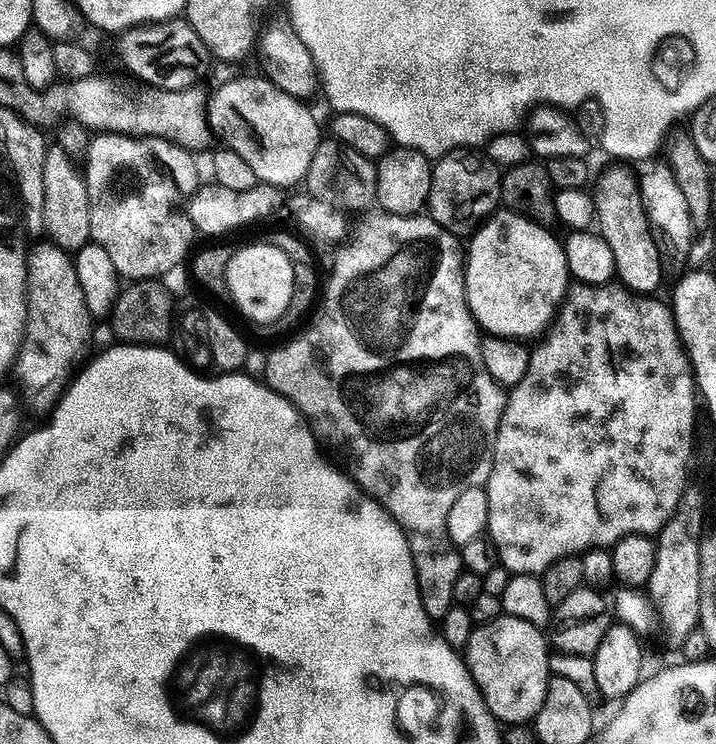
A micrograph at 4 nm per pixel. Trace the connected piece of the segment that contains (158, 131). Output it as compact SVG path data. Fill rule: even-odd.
M93 74L81 80L73 80L67 85L68 93L64 100L72 111L69 112L71 119L78 121L83 128L97 133L123 132L170 137L189 150L197 150L213 139L212 130L208 126L206 92L203 92L203 87L187 88L181 92L157 91L152 95L156 96L156 100L152 96L131 100L114 81L100 75Z

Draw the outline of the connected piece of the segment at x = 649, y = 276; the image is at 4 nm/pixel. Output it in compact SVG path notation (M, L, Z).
M628 166L616 167L620 168L610 168L605 172L600 189L595 189L594 224L606 246L610 246L610 254L614 258L615 279L633 294L652 294L660 284L660 264L662 265L660 246L656 242L656 237L652 235L650 222L644 213L637 173L635 171L632 173L628 169L631 167Z

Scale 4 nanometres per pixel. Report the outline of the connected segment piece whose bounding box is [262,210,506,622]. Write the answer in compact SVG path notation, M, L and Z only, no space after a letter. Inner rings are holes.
M376 210L368 215L363 217L363 219L365 218L364 225L357 230L356 240L349 239L343 246L335 249L337 250L336 265L333 266L332 273L328 276L328 281L325 284L323 281L322 295L319 297L310 319L295 335L288 338L293 338L293 340L285 339L283 342L280 342L285 342L285 344L278 345L265 358L262 380L269 388L273 388L278 395L286 397L300 411L301 416L307 419L308 427L316 435L317 441L325 449L333 448L340 455L341 461L339 460L339 463L357 489L365 497L371 498L379 504L403 529L408 540L408 546L412 551L414 570L416 571L417 592L420 595L421 604L426 610L428 617L433 622L439 622L446 614L446 610L454 607L454 582L458 582L462 571L457 545L448 539L446 514L450 514L450 506L454 506L454 502L458 499L458 494L462 494L462 490L479 488L488 483L490 470L492 469L492 444L496 440L498 422L502 418L506 392L505 389L494 382L494 378L490 378L486 366L482 366L482 350L480 349L482 336L476 327L476 319L470 314L468 303L466 302L466 294L464 293L464 252L462 251L461 241L458 238L450 238L450 230L438 226L438 222L434 222L431 216L427 214L399 216L383 210ZM394 258L396 260L402 258L402 262L406 260L406 264L408 264L406 272L408 274L400 274L400 276L406 276L404 284L400 284L400 288L398 288L398 298L400 300L396 304L384 308L384 312L392 312L390 314L392 320L388 322L388 326L384 326L384 332L382 332L382 334L388 334L388 336L382 336L382 342L380 340L374 342L374 340L368 340L368 334L366 334L366 312L364 312L364 308L358 308L358 310L356 310L356 306L354 308L338 308L338 298L340 298L340 292L358 292L358 286L344 286L348 280L350 282L364 282L370 276L374 276L378 268L388 266Z

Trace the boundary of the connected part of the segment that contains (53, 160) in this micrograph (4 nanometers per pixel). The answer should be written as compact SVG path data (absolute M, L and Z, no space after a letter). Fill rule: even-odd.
M53 143L43 153L44 169L38 173L38 176L45 182L44 227L47 239L59 245L60 248L65 248L70 254L74 254L83 244L91 241L92 235L90 234L88 183L81 169L78 166L76 169L76 164L71 158L73 159L69 149L63 144Z

